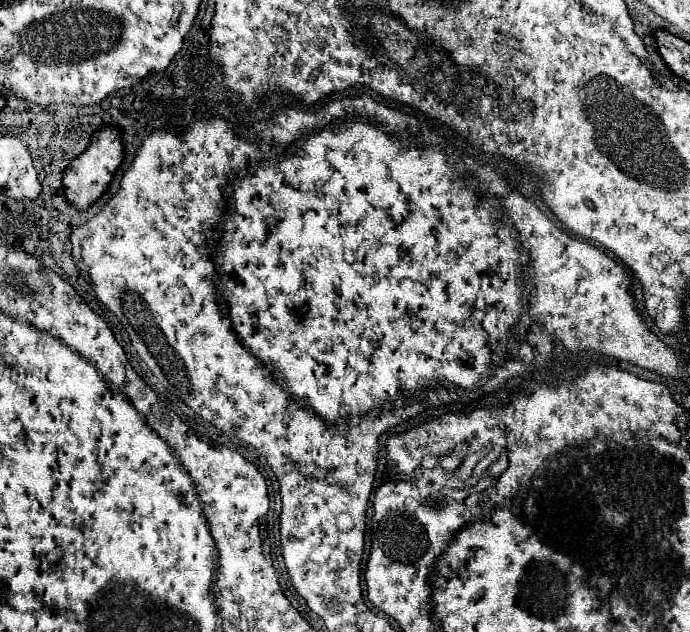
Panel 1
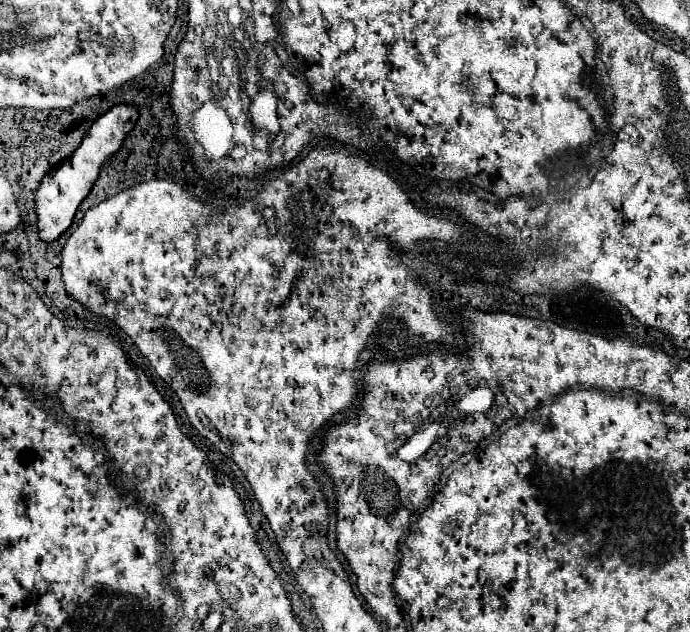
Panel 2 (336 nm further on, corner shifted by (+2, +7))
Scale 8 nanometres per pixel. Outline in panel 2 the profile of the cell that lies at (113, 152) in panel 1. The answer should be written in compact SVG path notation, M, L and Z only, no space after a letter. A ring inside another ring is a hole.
M126 103L114 105L108 113L104 113L92 123L88 135L84 137L82 145L74 151L74 155L44 175L34 197L36 215L38 215L38 237L42 241L48 241L48 243L56 241L72 225L76 209L84 201L84 197L90 193L104 161L120 149L124 137L132 131L136 119L138 119L138 107L126 105Z

